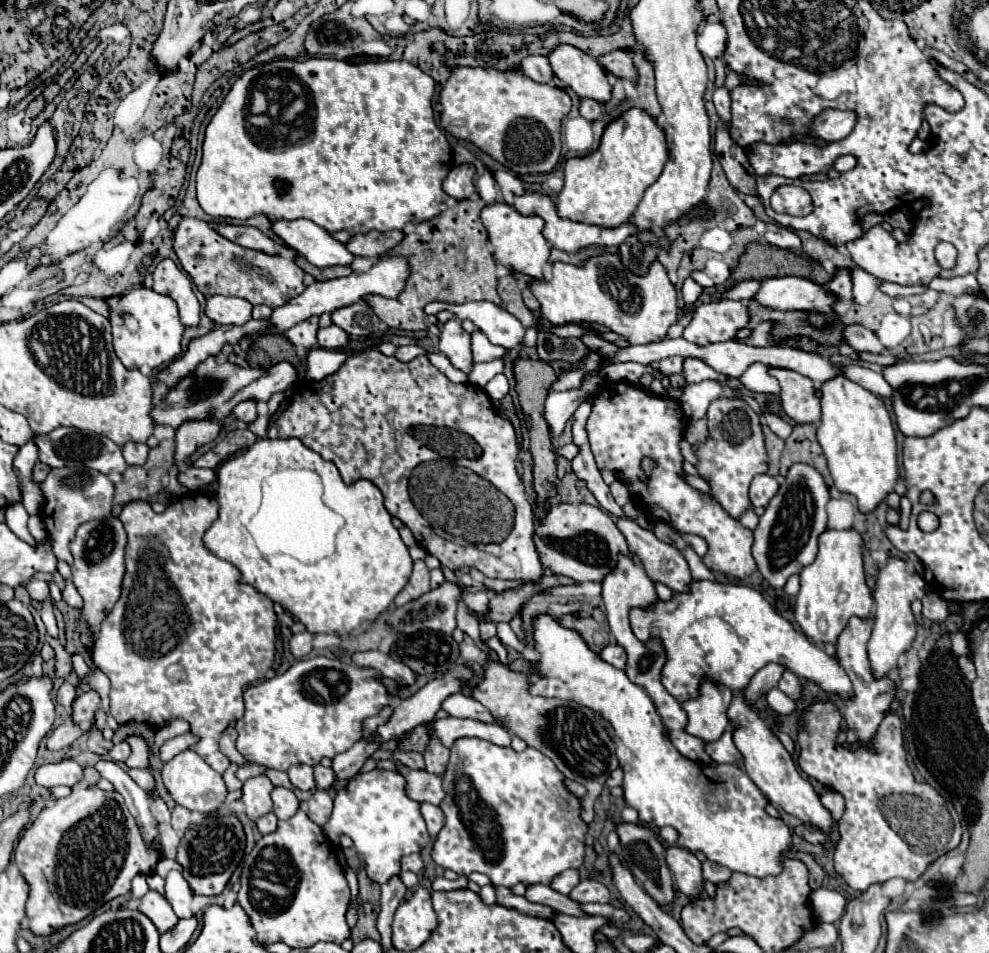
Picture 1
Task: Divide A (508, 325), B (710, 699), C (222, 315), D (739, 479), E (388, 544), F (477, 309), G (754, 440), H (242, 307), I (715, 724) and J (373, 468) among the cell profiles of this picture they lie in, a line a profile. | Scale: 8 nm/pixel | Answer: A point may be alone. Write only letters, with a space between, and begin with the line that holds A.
A F
B I
C H
D G
E
J

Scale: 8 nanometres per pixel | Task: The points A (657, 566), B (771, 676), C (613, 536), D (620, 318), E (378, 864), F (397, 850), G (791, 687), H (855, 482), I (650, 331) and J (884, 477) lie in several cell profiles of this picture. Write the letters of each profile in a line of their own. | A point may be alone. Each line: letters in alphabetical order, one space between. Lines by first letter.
A
B
C
D I
E F
G
H J

